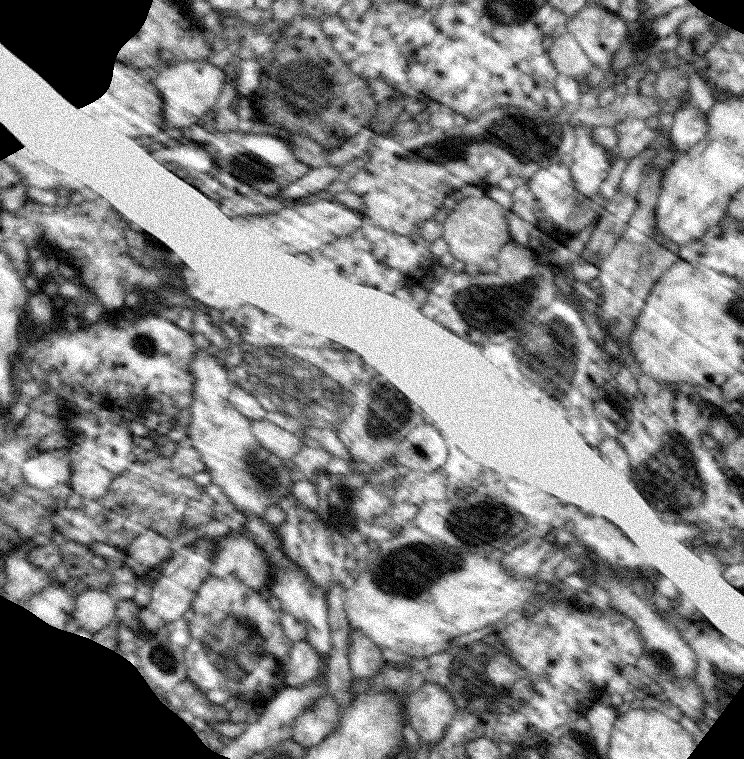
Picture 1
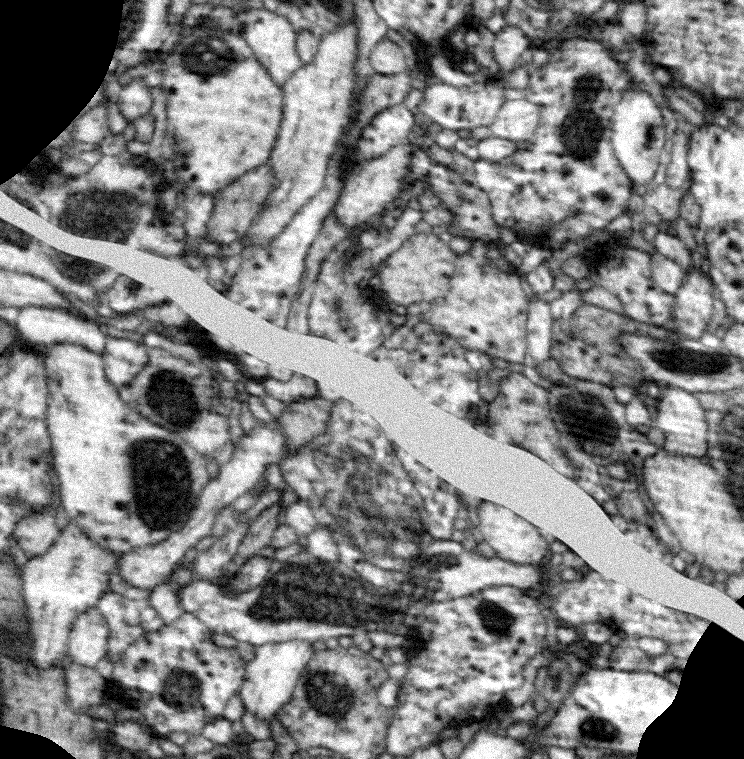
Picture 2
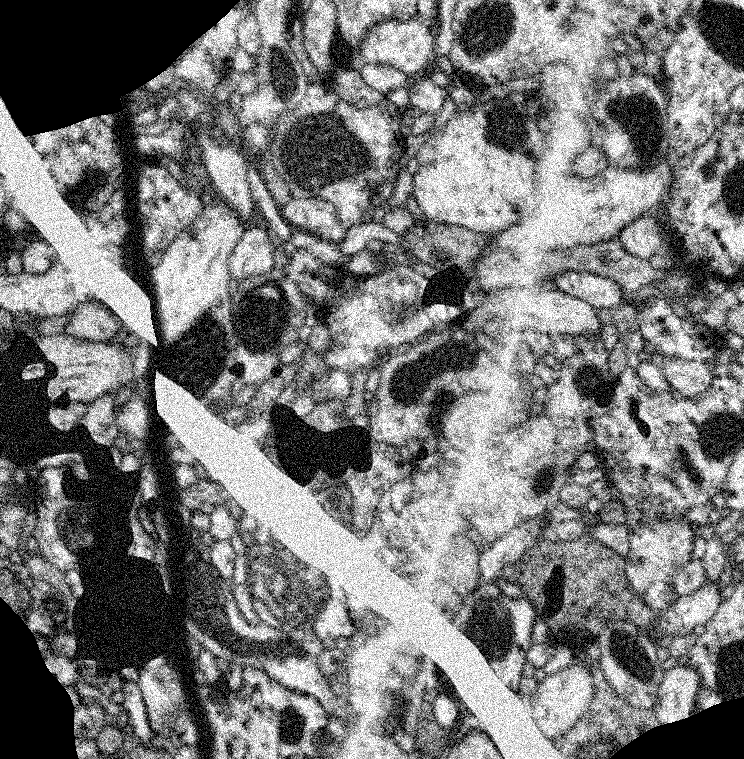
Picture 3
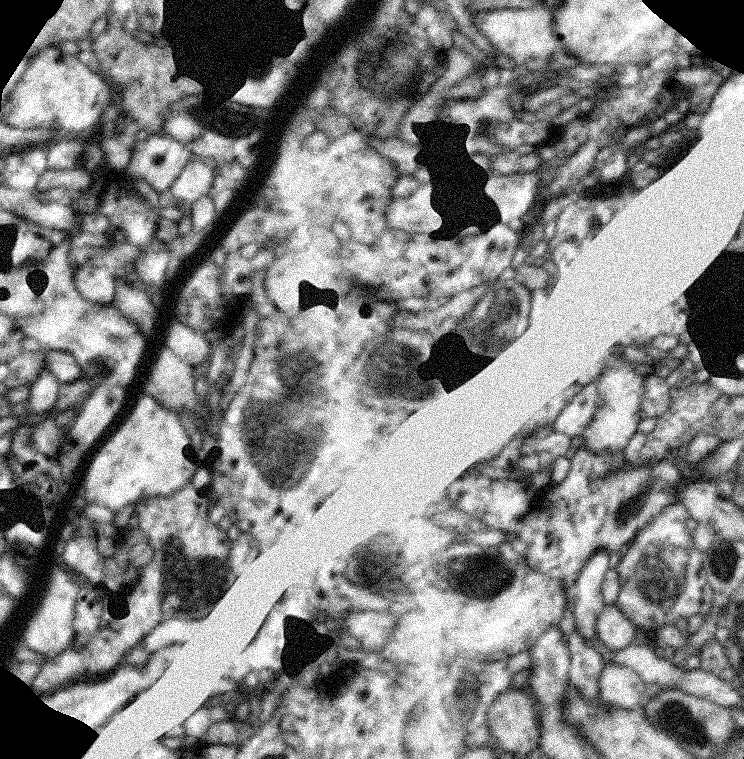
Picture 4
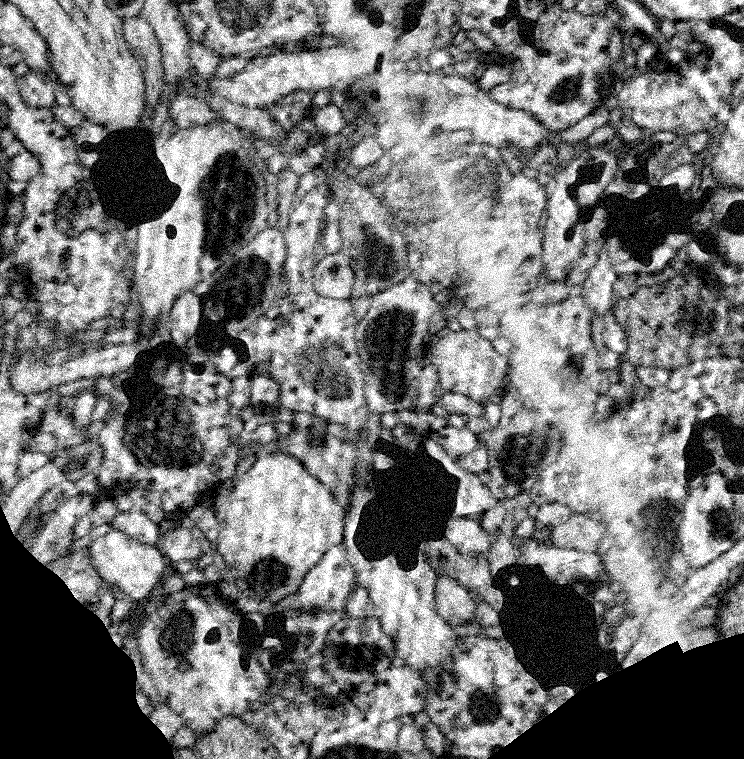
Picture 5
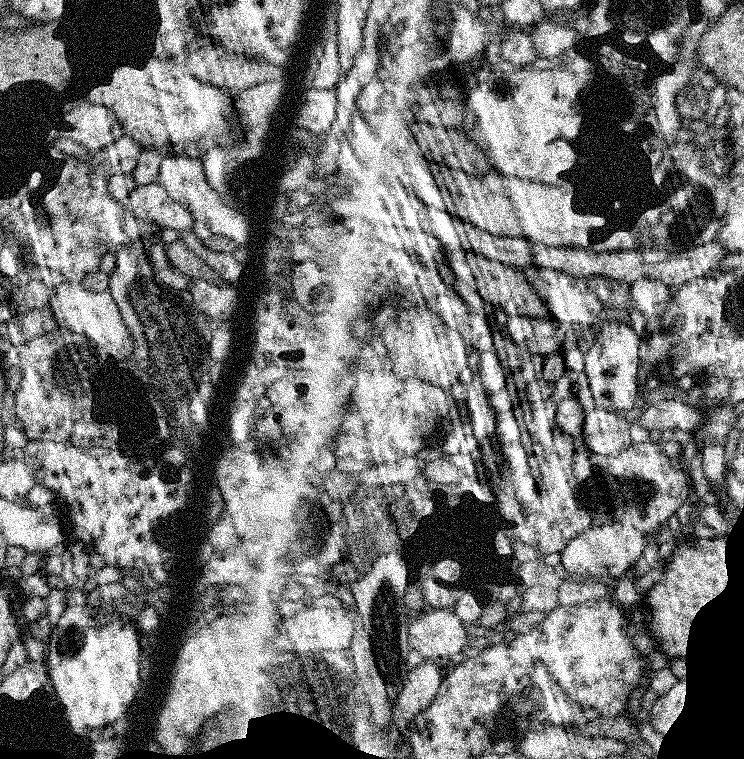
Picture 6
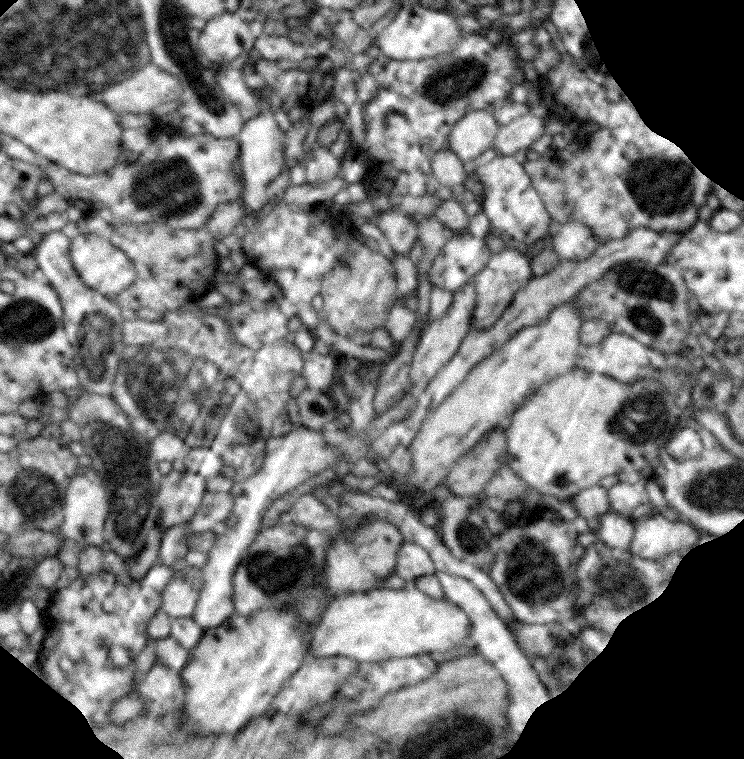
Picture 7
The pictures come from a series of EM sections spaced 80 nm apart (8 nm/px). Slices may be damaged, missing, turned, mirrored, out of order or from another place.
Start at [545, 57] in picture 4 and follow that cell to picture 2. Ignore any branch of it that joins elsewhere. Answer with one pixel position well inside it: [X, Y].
[682, 417]

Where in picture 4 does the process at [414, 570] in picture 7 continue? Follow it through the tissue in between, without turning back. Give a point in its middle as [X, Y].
[373, 629]

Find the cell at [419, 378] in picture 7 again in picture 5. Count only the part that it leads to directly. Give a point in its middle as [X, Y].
[465, 493]

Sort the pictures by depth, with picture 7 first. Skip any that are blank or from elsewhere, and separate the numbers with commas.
7, 6, 2, 3, 5, 1, 4

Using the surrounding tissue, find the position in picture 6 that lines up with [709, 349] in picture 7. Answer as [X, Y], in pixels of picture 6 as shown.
[713, 135]

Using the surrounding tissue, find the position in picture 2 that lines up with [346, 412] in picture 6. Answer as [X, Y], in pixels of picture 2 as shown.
[478, 344]

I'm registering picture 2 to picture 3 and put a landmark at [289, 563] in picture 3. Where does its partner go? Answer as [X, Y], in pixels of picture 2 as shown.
[372, 502]

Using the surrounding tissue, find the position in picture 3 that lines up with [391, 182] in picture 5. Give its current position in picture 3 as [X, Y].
[257, 527]

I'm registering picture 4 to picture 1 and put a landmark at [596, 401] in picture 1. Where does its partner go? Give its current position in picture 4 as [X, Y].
[242, 493]

